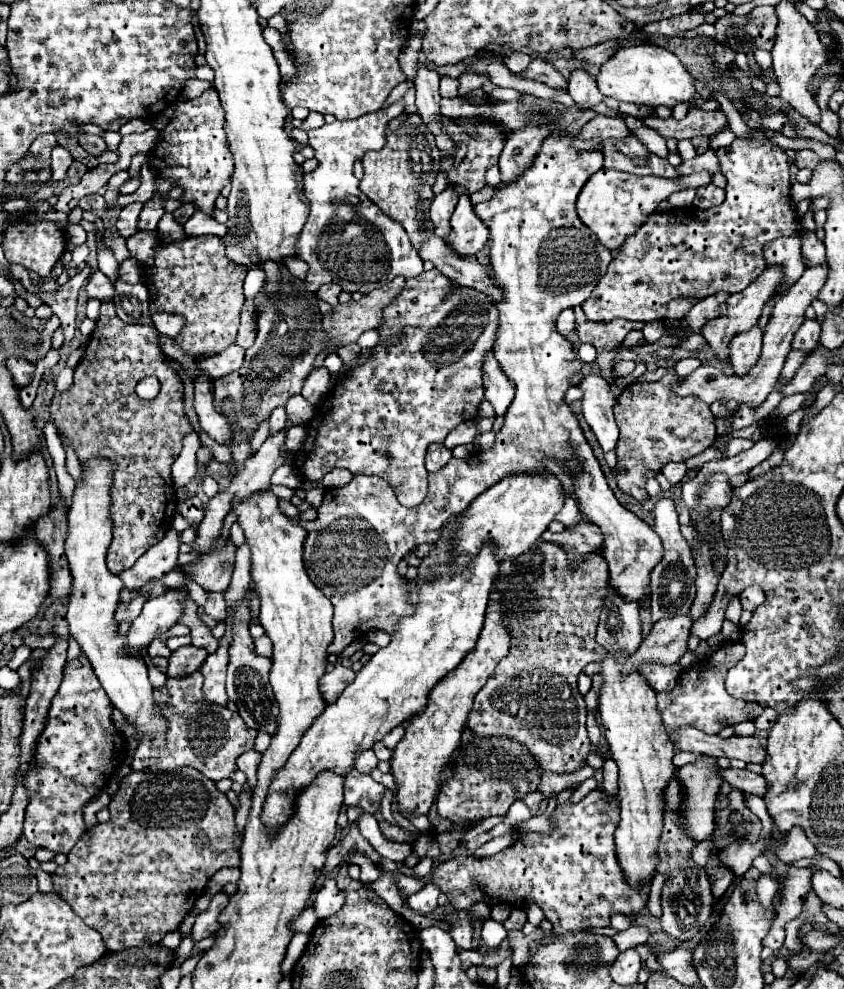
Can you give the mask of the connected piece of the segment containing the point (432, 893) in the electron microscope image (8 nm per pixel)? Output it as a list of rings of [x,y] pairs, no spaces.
[[[426,884],[418,894],[412,894],[408,898],[408,906],[418,914],[432,914],[438,908],[438,896],[440,896],[438,886]]]

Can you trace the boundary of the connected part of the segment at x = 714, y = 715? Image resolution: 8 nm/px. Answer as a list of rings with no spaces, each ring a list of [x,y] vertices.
[[[740,640],[738,642],[726,642],[708,660],[702,660],[702,662],[690,666],[688,670],[684,670],[672,692],[658,694],[658,710],[662,714],[666,730],[674,732],[678,728],[696,726],[704,734],[718,734],[726,726],[758,718],[764,710],[762,706],[756,706],[756,704],[744,702],[744,700],[736,700],[724,688],[724,680],[726,680],[728,670],[744,658],[744,652],[746,652],[746,648]]]

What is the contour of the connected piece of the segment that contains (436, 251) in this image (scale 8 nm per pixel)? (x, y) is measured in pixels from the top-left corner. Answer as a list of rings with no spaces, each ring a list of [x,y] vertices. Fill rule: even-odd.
[[[432,236],[426,246],[420,250],[422,260],[430,260],[444,276],[458,282],[460,286],[474,288],[478,292],[484,292],[492,296],[494,302],[502,302],[502,290],[494,284],[492,276],[488,274],[486,266],[478,264],[474,258],[462,258],[454,250],[446,246],[446,242],[438,236]]]

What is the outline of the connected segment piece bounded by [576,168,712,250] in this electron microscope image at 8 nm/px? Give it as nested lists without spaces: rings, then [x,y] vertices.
[[[600,168],[594,172],[578,194],[576,212],[578,218],[598,236],[598,242],[608,250],[618,250],[628,236],[632,236],[638,226],[642,226],[648,216],[658,208],[662,200],[684,188],[700,188],[712,182],[712,172],[700,172],[698,176],[662,178],[662,176],[634,176],[618,170]]]

